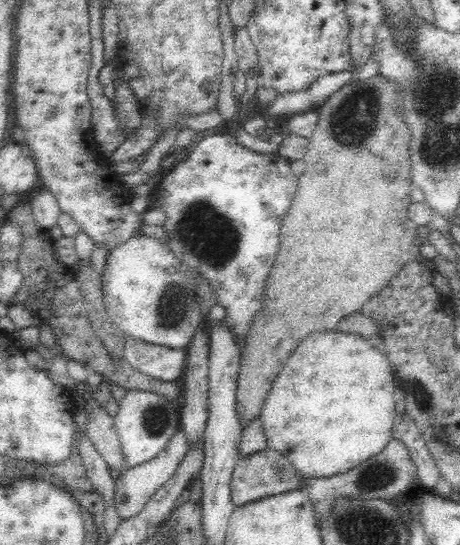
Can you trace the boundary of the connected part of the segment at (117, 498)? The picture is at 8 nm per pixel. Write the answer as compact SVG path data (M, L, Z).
M179 428L175 436L170 440L170 443L155 458L130 467L123 474L119 475L119 478L115 480L115 492L113 492L113 501L115 501L115 507L117 507L119 519L125 520L141 512L155 492L175 474L179 463L185 458L187 453L187 441L185 441L182 429Z

